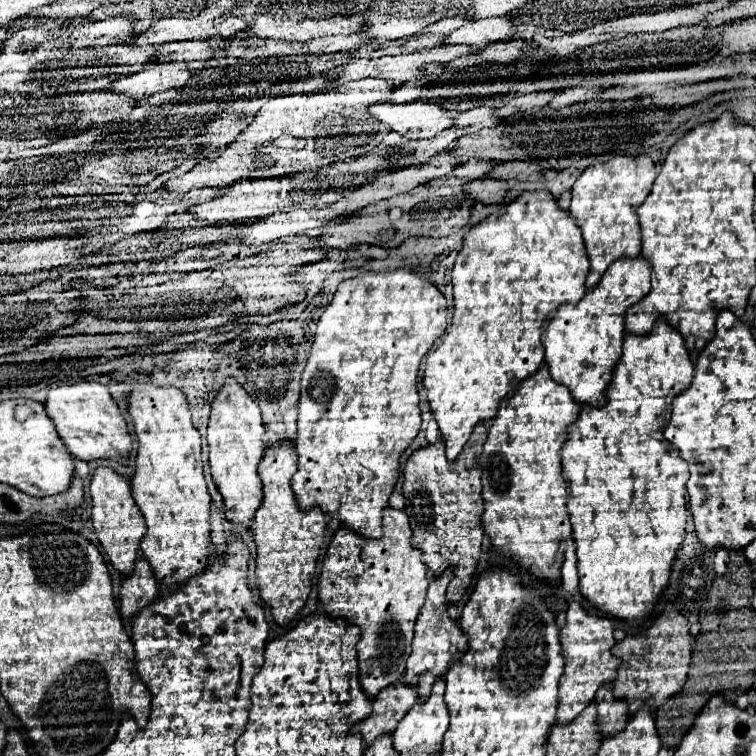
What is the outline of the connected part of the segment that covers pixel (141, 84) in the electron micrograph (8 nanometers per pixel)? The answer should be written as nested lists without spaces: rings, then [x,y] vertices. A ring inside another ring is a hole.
[[[182,62],[182,64],[156,64],[132,76],[122,76],[112,84],[112,92],[128,94],[132,98],[142,98],[146,94],[156,94],[172,88],[184,88],[188,80],[204,70],[216,68],[214,62]]]

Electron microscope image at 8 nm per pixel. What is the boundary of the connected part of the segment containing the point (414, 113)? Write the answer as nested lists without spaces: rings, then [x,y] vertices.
[[[418,100],[412,104],[376,104],[370,114],[388,124],[404,138],[434,138],[438,132],[452,128],[454,116],[430,100]]]

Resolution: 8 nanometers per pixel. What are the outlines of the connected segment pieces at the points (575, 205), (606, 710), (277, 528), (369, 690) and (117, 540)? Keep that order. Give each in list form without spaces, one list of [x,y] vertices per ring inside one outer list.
[[[614,156],[608,162],[588,166],[572,188],[570,216],[576,218],[586,254],[590,260],[590,274],[586,280],[592,290],[608,266],[620,258],[636,258],[640,254],[640,224],[636,210],[646,200],[656,180],[656,166],[648,156]]]
[[[602,686],[596,694],[596,704],[598,704],[598,728],[600,728],[602,738],[606,738],[606,734],[614,734],[614,730],[622,730],[622,726],[626,726],[628,704],[624,700],[616,700],[612,696],[612,688]]]
[[[278,442],[276,448],[266,450],[266,456],[258,466],[258,474],[264,484],[264,502],[258,508],[252,524],[252,534],[256,542],[256,582],[260,598],[272,608],[274,622],[280,626],[290,624],[304,608],[326,534],[326,518],[322,510],[316,506],[304,512],[296,504],[290,486],[296,462],[296,448],[286,446],[284,442]]]
[[[386,508],[384,536],[380,540],[362,538],[346,528],[334,534],[318,580],[318,598],[324,612],[330,618],[346,618],[362,630],[358,640],[358,678],[370,700],[402,678],[410,656],[414,622],[426,598],[428,568],[410,540],[412,530],[404,510]]]
[[[98,468],[92,476],[90,496],[92,496],[92,524],[94,524],[96,538],[102,550],[108,554],[110,564],[126,578],[126,574],[132,574],[134,570],[134,562],[140,552],[140,542],[146,534],[146,524],[132,498],[130,486],[114,470]]]

